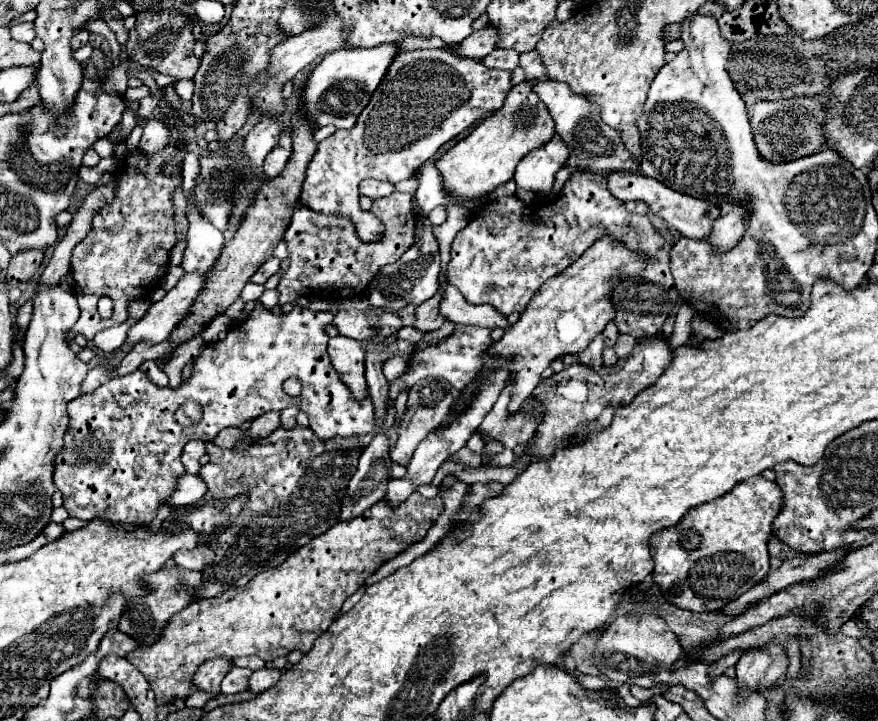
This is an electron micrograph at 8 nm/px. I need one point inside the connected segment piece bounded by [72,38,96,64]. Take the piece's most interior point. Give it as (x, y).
(84, 53)

